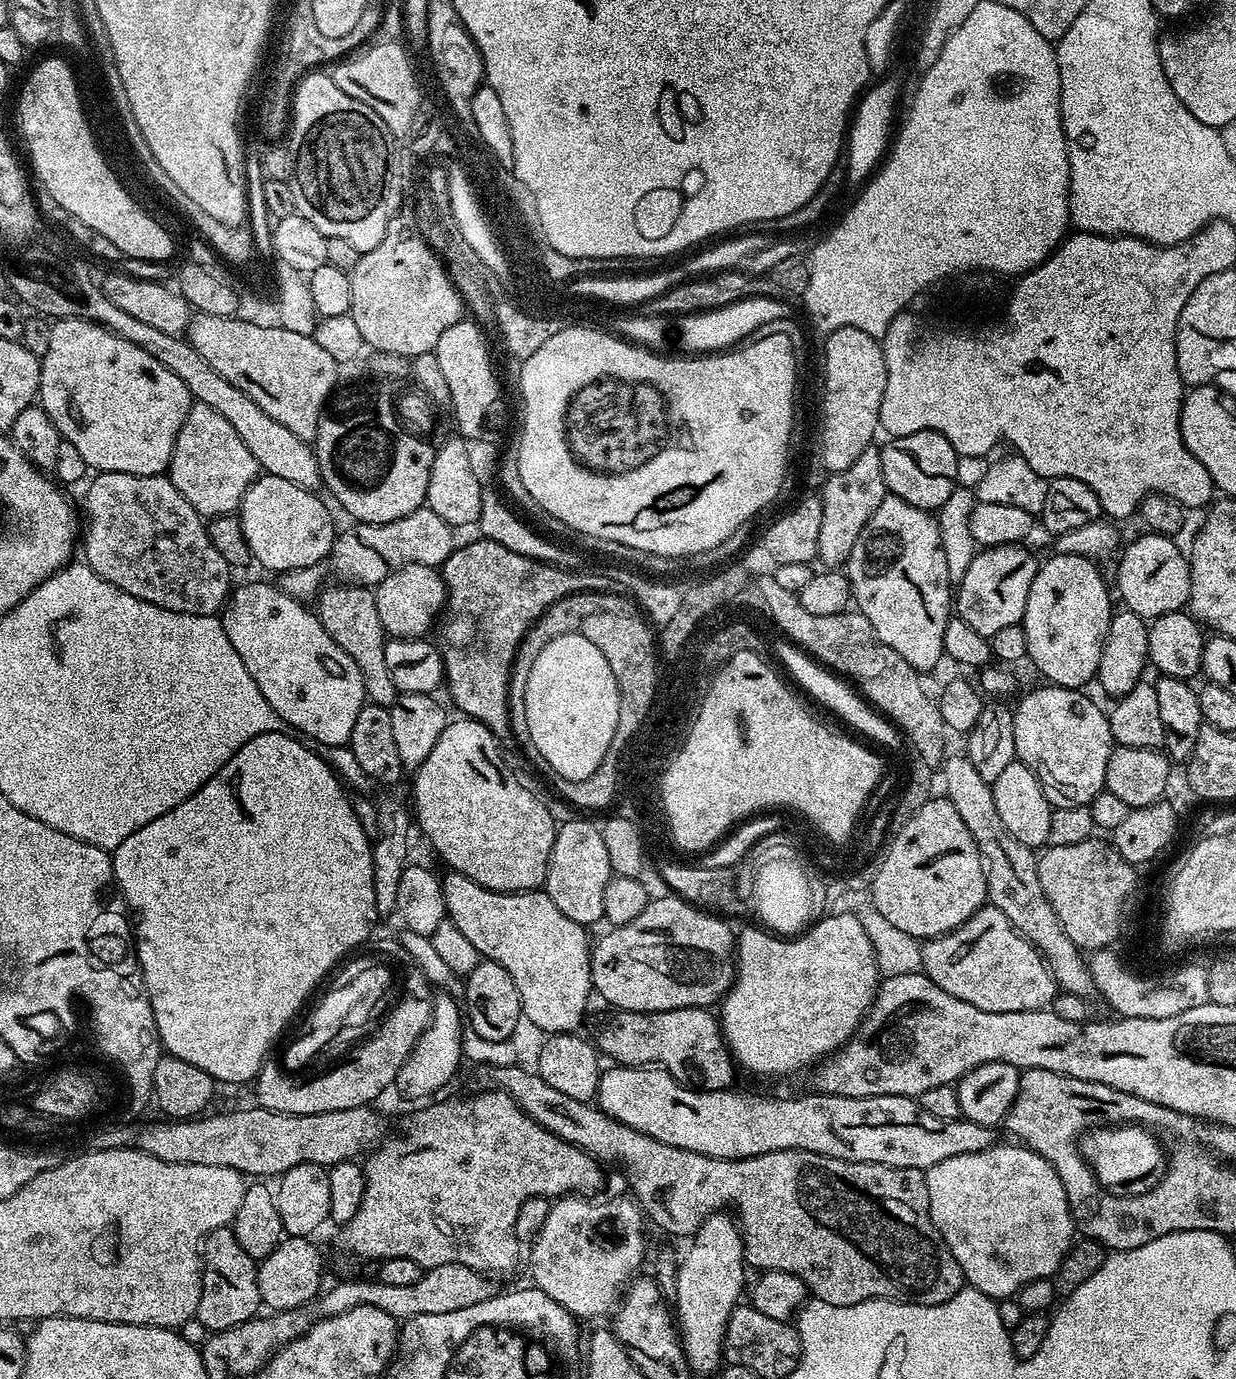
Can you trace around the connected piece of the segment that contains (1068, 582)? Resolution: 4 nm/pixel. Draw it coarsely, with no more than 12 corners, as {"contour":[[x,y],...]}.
{"contour":[[1086,556],[1036,569],[1027,659],[1057,688],[1093,683],[1114,615]]}

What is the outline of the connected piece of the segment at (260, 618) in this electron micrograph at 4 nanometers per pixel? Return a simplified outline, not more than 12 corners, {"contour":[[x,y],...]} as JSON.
{"contour":[[275,583],[222,612],[250,678],[316,744],[347,745],[362,674]]}

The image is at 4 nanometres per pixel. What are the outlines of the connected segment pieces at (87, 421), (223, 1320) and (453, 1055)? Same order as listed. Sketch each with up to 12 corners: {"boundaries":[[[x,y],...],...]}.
{"boundaries":[[[52,324],[38,404],[97,473],[167,473],[193,403],[156,356]],[[231,1227],[202,1245],[195,1318],[209,1333],[261,1311],[257,1261]],[[440,994],[432,1021],[396,1076],[420,1100],[452,1080],[466,1027],[457,997]]]}

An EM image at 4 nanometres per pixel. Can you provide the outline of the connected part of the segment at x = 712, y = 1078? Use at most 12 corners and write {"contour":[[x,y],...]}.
{"contour":[[708,1008],[617,1011],[594,1036],[620,1066],[733,1087]]}

